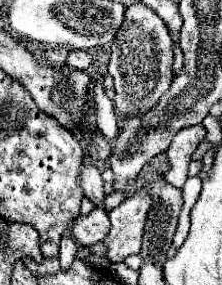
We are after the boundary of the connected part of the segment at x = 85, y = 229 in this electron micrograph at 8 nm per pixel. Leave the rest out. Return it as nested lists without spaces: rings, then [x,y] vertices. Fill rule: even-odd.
[[[95,207],[87,215],[79,215],[73,219],[71,235],[79,245],[101,243],[109,233],[109,217],[101,207]]]

